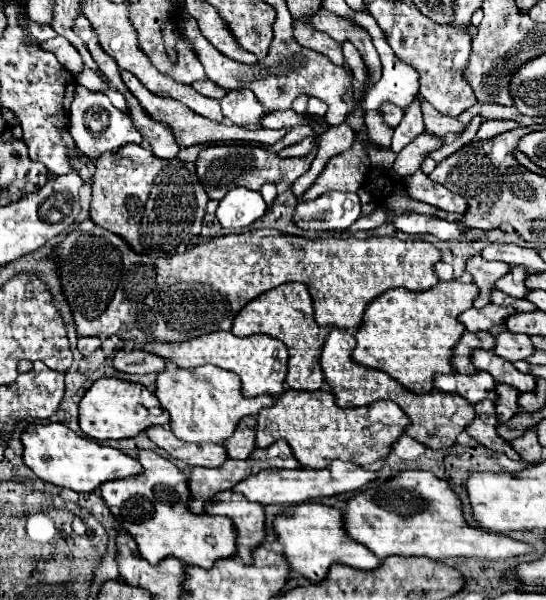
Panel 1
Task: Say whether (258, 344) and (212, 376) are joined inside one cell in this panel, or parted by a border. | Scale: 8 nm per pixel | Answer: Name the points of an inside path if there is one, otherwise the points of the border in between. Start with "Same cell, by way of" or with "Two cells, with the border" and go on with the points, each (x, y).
Two cells, with the border (171, 365), (183, 369), (194, 369), (208, 364), (216, 365), (221, 369), (226, 369), (238, 375), (242, 383), (242, 394), (245, 397), (275, 396)

